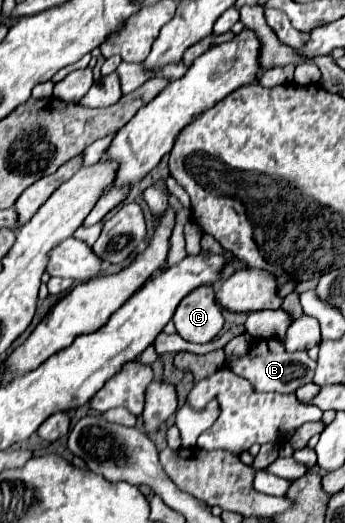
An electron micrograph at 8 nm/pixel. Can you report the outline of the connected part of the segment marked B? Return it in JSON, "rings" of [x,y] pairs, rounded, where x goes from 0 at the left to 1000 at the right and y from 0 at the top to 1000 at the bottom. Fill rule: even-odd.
{"rings":[[[748,644],[748,648],[730,648],[730,660],[719,667],[719,683],[696,683],[684,690],[667,690],[661,702],[667,702],[672,713],[684,713],[696,721],[713,721],[725,728],[725,736],[754,751],[771,751],[771,748],[852,751],[870,736],[904,728],[916,690],[904,690],[887,679],[887,671],[835,675],[823,667],[823,656],[812,648],[800,648],[800,644],[783,644],[783,648]]]}

